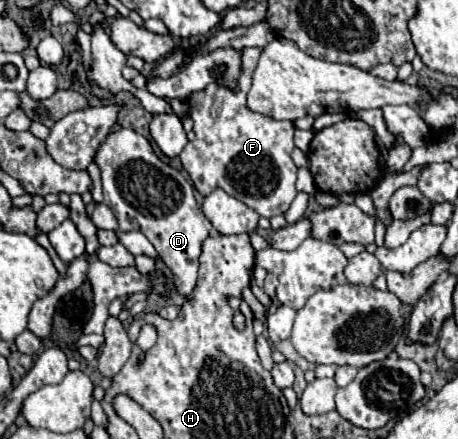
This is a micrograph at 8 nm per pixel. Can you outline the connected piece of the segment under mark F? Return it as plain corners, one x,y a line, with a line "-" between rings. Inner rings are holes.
246,47
240,55
242,69
236,89
210,83
206,89
192,93
186,99
196,139
182,149
182,167
202,195
222,187
232,197
250,205
258,215
282,215
298,193
294,187
296,165
290,159
294,149
294,125
292,121
276,121
248,109
246,93
252,85
252,69
256,69
260,49

